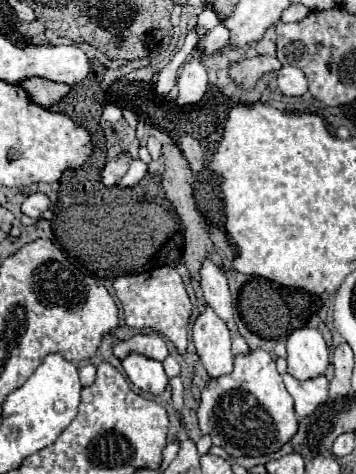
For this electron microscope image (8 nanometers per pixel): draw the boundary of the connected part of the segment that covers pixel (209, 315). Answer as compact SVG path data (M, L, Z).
M206 306L206 310L194 320L192 336L196 352L210 376L224 376L232 372L232 334L210 306Z

